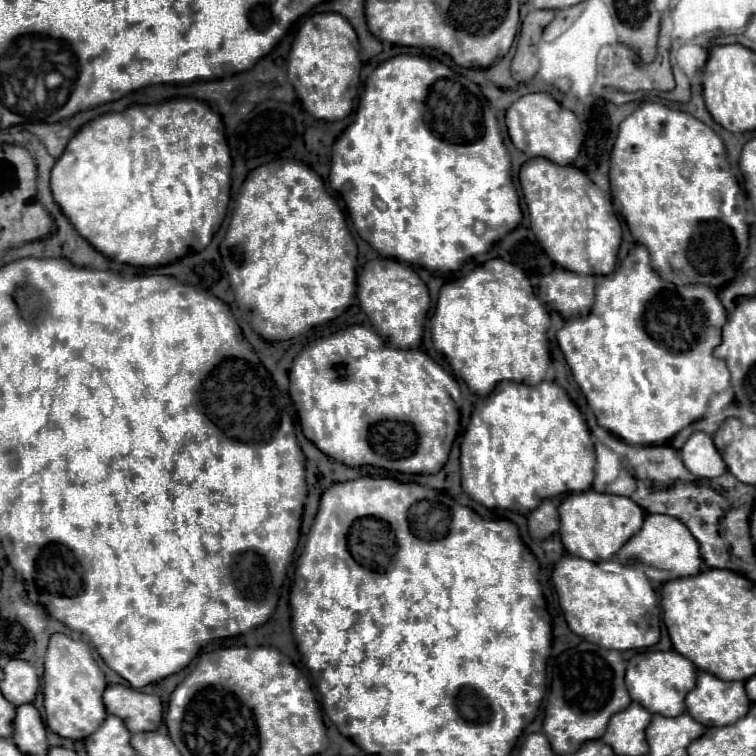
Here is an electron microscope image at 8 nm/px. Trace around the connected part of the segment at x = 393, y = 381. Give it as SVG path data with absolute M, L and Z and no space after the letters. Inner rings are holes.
M351 326L310 343L293 360L289 382L289 394L297 408L305 438L323 454L347 466L377 466L409 474L437 474L445 466L451 444L460 430L460 414L451 393L461 391L454 376L423 350L399 350L387 346L369 326Z

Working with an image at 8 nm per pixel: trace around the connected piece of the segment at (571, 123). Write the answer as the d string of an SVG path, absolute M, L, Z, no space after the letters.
M533 92L533 94L521 96L517 102L513 102L507 108L505 122L507 122L511 142L515 144L517 150L525 152L529 158L543 156L555 164L567 166L567 164L573 164L583 144L583 132L577 116L571 110L561 108L545 92Z

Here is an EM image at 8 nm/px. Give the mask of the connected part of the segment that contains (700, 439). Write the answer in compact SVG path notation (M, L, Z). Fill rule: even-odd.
M695 432L681 448L681 458L685 468L699 478L721 476L727 468L721 454L715 450L711 436L705 432Z

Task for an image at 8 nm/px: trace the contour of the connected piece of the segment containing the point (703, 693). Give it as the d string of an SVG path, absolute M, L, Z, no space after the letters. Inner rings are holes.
M697 672L697 684L685 698L687 712L703 726L735 724L749 710L743 682L725 682L709 672Z

